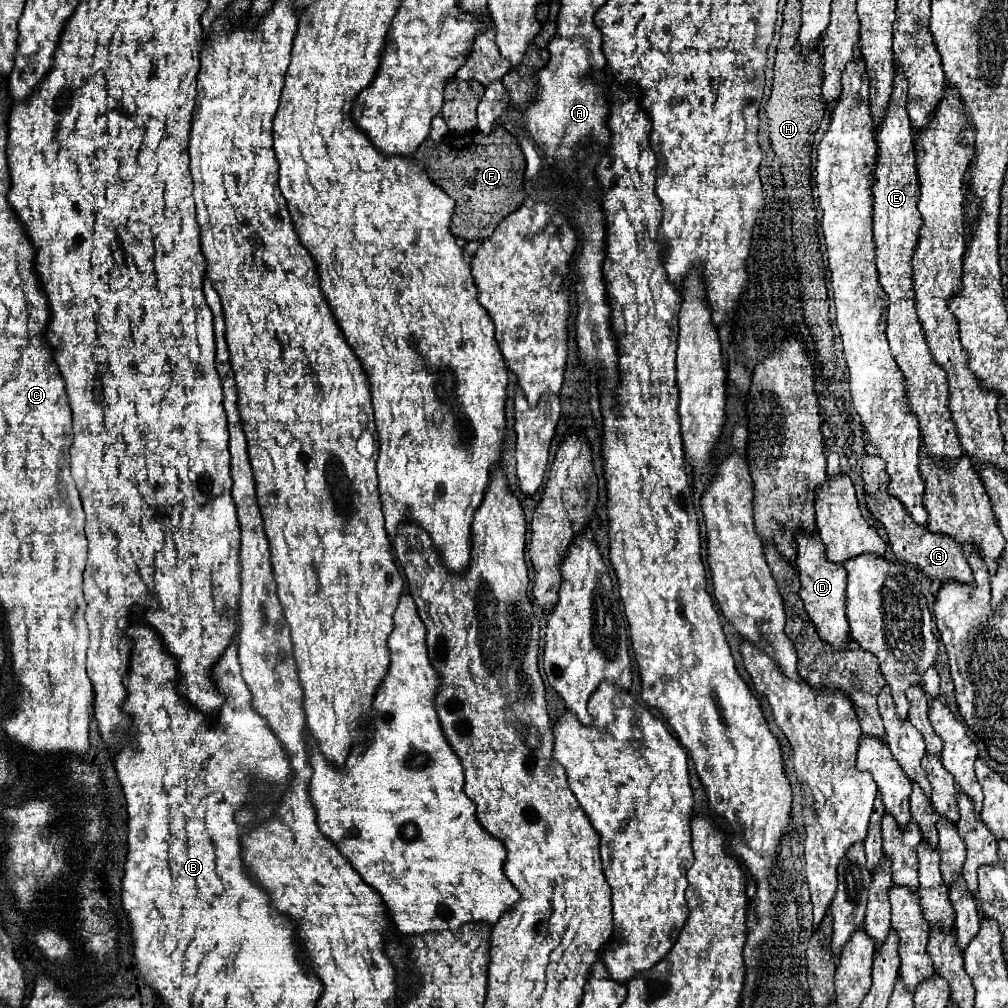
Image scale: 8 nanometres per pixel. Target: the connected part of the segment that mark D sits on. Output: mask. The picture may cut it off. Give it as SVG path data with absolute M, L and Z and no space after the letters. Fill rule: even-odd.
M796 532L798 556L796 568L800 574L800 598L806 606L810 620L816 624L820 638L832 648L844 648L850 638L850 628L846 622L846 568L842 564L832 564L824 556L824 542L816 532Z

